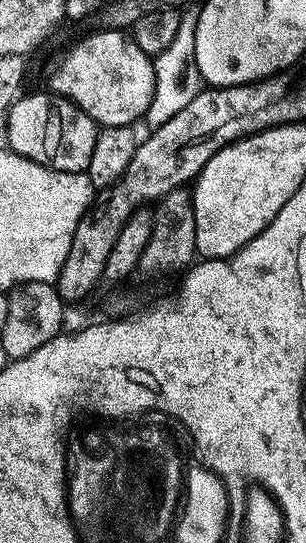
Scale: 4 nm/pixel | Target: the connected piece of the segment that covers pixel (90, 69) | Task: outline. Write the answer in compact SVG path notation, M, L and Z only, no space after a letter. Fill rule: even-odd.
M104 30L105 32L93 32L90 36L85 36L65 57L61 60L61 65L53 72L53 77L50 78L49 84L54 93L58 97L64 97L74 104L77 108L81 108L82 111L86 112L93 119L94 123L101 128L128 128L130 126L136 125L136 120L139 121L146 115L149 103L152 100L154 92L154 61L150 56L143 50L139 50L139 46L133 41L124 31L121 30Z

